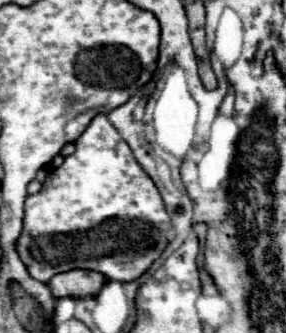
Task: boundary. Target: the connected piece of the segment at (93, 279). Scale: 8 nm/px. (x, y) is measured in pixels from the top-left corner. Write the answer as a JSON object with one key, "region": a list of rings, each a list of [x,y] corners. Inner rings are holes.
{"region":[[[69,270],[69,272],[53,276],[49,280],[49,288],[55,298],[63,298],[63,296],[87,298],[87,296],[97,296],[105,282],[107,278],[101,272]]]}

